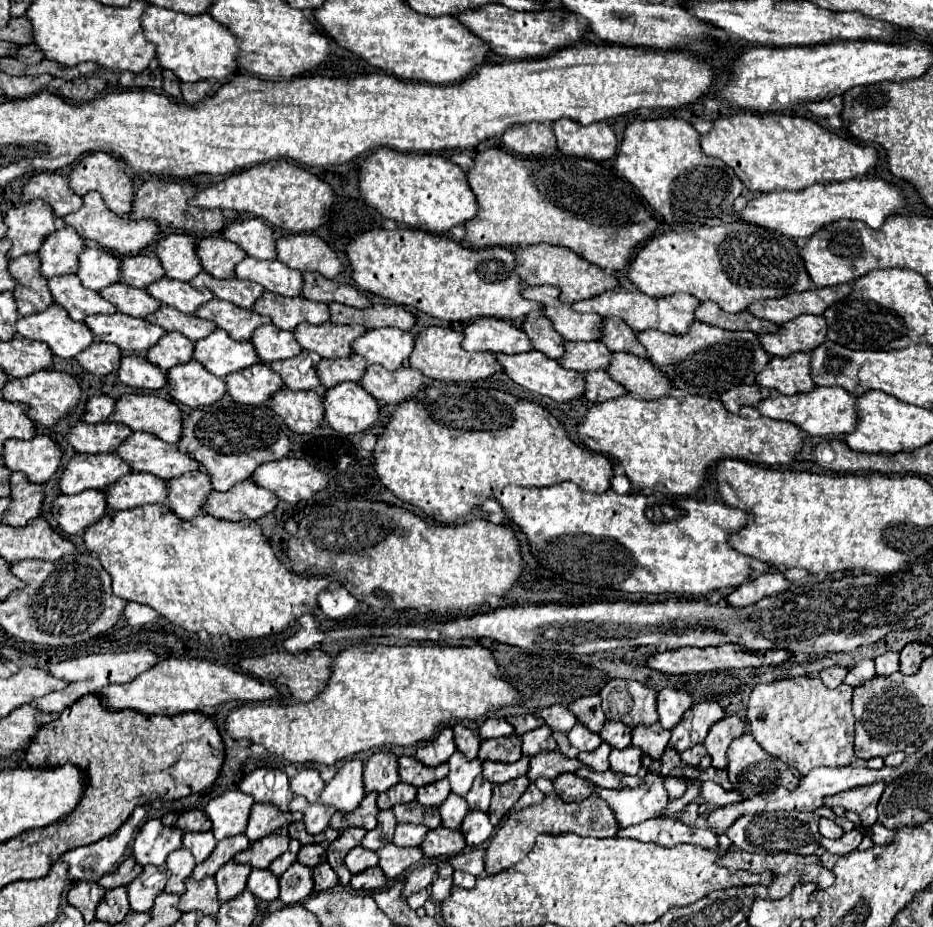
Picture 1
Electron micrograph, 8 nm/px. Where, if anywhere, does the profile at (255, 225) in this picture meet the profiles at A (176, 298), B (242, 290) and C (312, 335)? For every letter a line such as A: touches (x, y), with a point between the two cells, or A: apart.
A: apart
B: apart
C: apart

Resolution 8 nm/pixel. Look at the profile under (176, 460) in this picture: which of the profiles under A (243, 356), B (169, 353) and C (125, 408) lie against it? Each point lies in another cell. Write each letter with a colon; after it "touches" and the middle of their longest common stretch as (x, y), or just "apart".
A: apart
B: apart
C: touches (156, 436)

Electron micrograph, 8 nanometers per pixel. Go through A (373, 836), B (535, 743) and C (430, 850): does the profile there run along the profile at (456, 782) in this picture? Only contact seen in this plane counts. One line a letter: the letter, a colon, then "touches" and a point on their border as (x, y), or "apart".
A: apart
B: apart
C: apart

